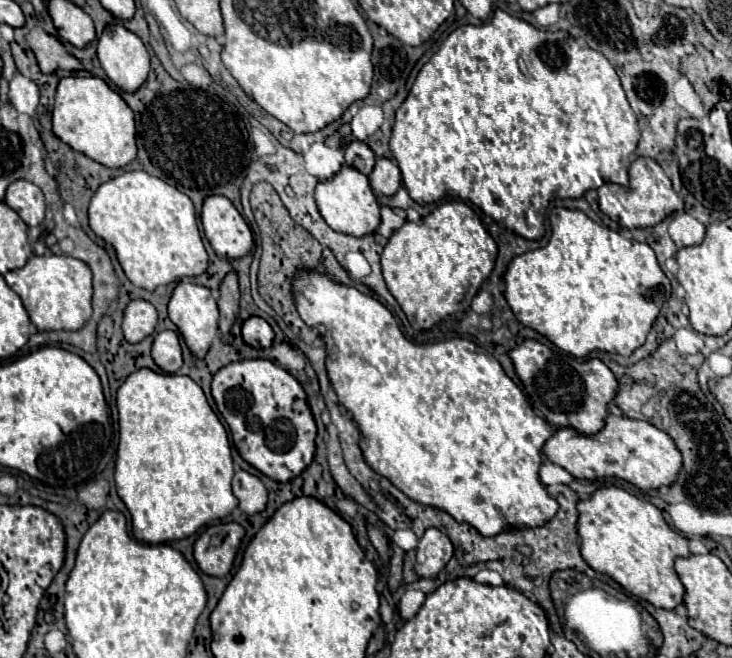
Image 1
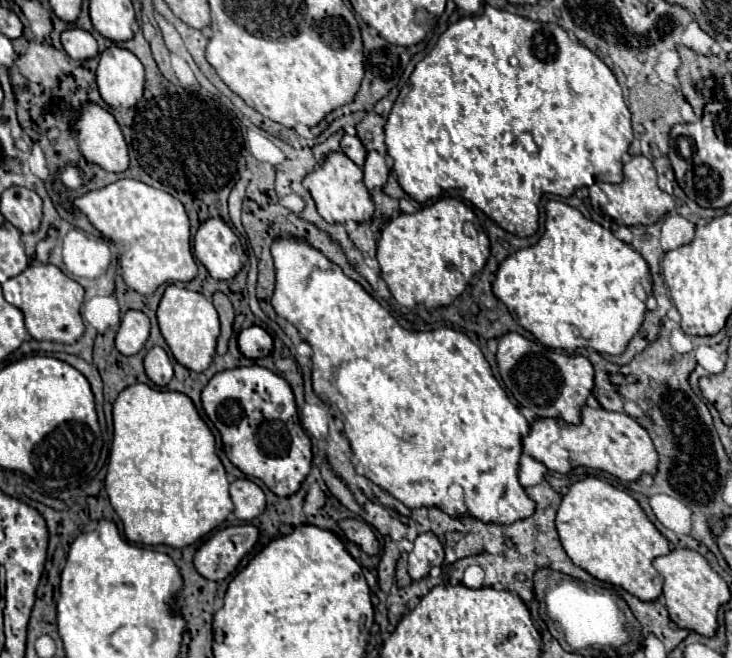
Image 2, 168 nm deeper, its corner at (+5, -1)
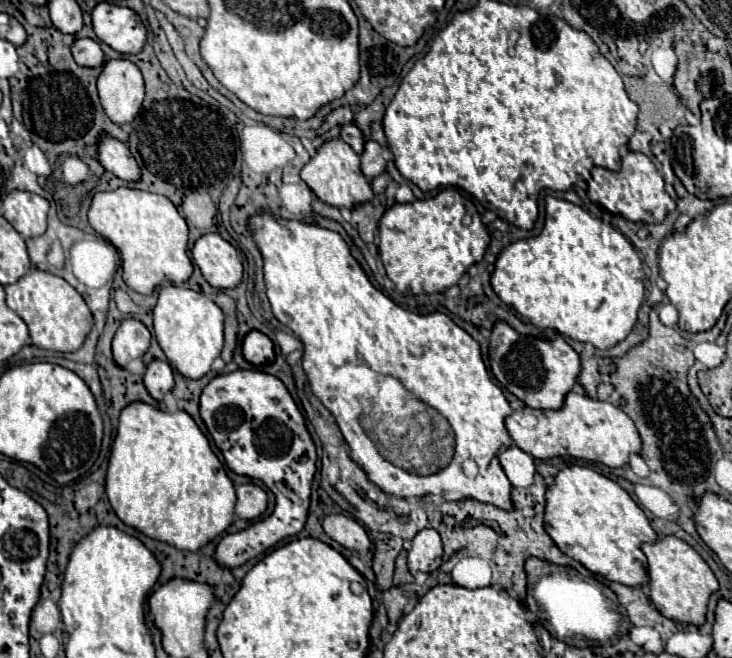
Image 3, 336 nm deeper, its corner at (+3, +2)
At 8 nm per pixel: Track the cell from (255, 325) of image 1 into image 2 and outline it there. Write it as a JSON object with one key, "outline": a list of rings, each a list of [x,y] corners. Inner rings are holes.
{"outline":[[[249,326],[239,332],[239,350],[247,358],[253,360],[263,358],[271,352],[271,348],[273,348],[273,340],[261,326]]]}

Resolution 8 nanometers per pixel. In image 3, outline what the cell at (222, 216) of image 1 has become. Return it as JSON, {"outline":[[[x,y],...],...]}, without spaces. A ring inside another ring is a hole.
{"outline":[[[217,233],[203,235],[195,243],[191,257],[211,287],[233,289],[241,283],[243,277],[241,257],[237,249],[229,245],[221,235]]]}

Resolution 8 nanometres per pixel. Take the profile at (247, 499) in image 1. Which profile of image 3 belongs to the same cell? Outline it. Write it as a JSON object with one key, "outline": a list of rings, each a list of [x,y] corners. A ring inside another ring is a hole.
{"outline":[[[245,483],[237,487],[237,503],[235,503],[235,515],[239,519],[257,519],[267,509],[267,493],[253,485]]]}

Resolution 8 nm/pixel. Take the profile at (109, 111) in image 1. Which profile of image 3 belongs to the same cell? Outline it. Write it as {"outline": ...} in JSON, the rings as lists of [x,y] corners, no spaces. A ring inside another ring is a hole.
{"outline":[[[103,135],[99,143],[99,161],[101,165],[111,171],[115,177],[135,183],[139,181],[139,165],[125,143]]]}

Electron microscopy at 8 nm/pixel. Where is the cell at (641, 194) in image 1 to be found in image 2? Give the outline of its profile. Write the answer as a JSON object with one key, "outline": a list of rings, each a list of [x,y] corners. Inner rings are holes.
{"outline":[[[633,156],[625,164],[623,172],[625,172],[625,178],[621,184],[595,182],[589,187],[589,198],[593,210],[611,217],[617,224],[625,224],[625,226],[645,224],[645,226],[649,226],[649,224],[655,224],[661,216],[665,216],[667,212],[671,212],[675,208],[673,198],[657,186],[657,172],[649,158]]]}

